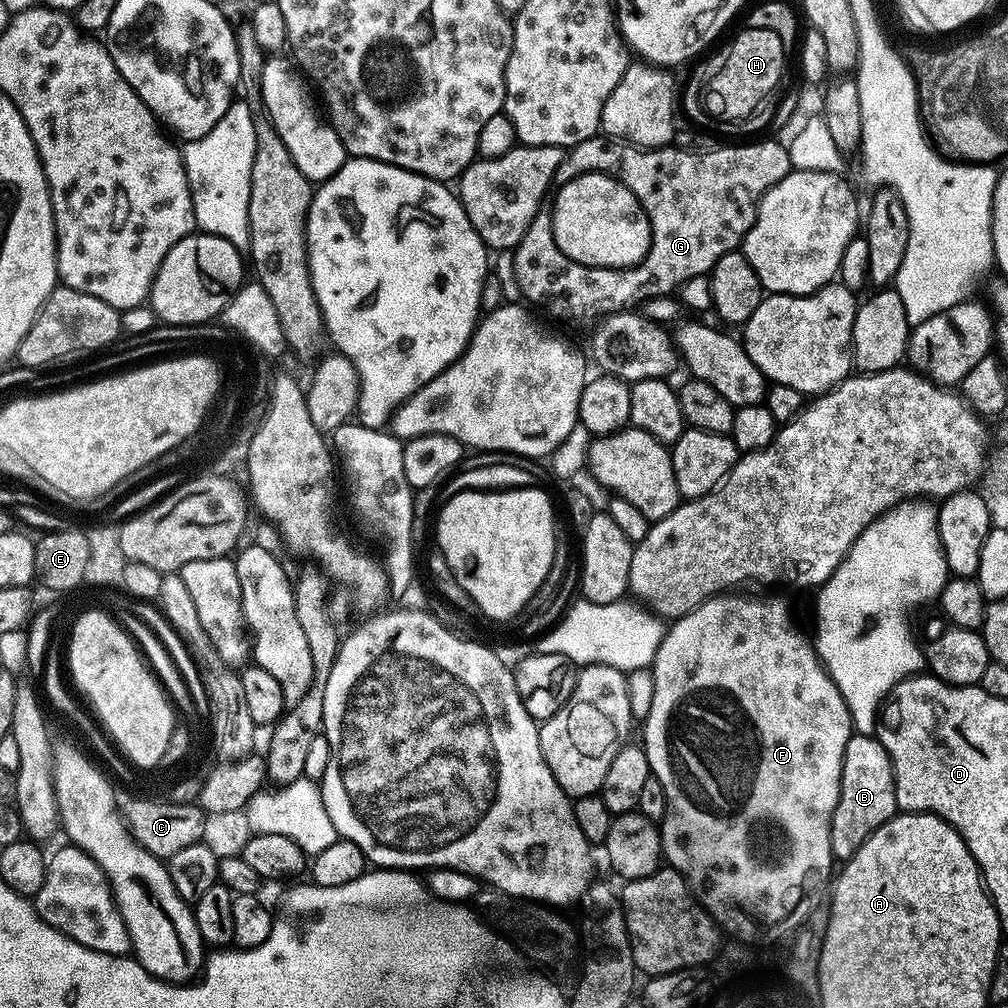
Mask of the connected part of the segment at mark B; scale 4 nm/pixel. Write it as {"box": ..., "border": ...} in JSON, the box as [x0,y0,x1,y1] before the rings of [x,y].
{"box":[830,734,897,862],"border":[[[853,734],[850,742],[846,742],[846,754],[842,758],[842,782],[838,794],[838,806],[834,806],[834,814],[830,822],[830,846],[832,855],[843,862],[852,857],[874,834],[878,826],[897,815],[896,782],[892,759],[875,735],[862,736]]]}

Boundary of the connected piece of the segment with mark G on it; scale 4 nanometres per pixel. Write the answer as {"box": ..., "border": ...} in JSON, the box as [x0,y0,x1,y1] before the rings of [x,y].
{"box":[511,134,793,324],"border":[[[603,134],[586,138],[586,142],[578,142],[565,151],[558,170],[554,170],[553,185],[568,183],[584,172],[607,173],[620,180],[637,196],[638,202],[649,216],[652,227],[649,252],[632,267],[591,268],[580,265],[568,258],[555,244],[552,236],[552,213],[541,210],[536,213],[526,234],[522,234],[511,253],[516,284],[529,305],[537,304],[550,315],[557,316],[560,320],[569,320],[572,324],[588,324],[591,320],[600,322],[616,312],[635,309],[650,298],[679,293],[680,287],[690,282],[690,278],[708,276],[722,254],[730,254],[743,245],[746,234],[756,221],[760,199],[791,171],[793,166],[788,149],[776,140],[756,140],[753,144],[736,144],[733,148],[713,146],[706,152],[691,152],[675,146],[637,148],[626,140],[613,140]]]}

